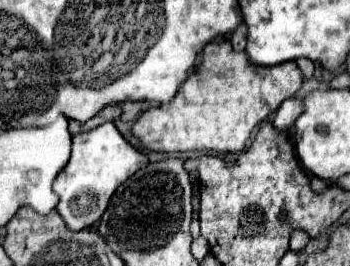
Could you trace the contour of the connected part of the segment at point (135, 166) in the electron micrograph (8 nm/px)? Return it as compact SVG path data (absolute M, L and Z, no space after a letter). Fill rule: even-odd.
M103 123L91 131L73 135L71 159L53 183L53 189L59 195L57 211L63 217L65 225L71 231L81 231L95 225L107 209L107 203L115 189L145 165L147 157L133 149L113 123Z

